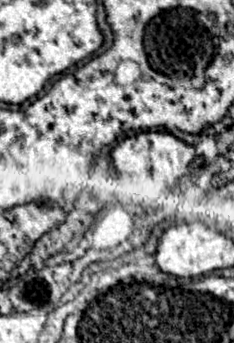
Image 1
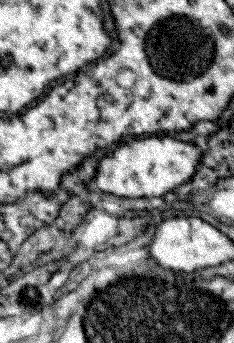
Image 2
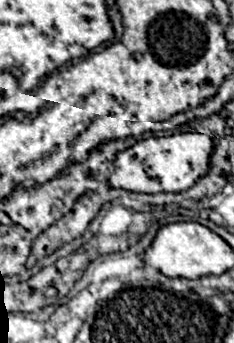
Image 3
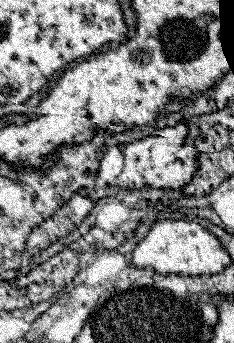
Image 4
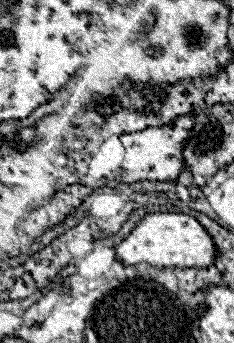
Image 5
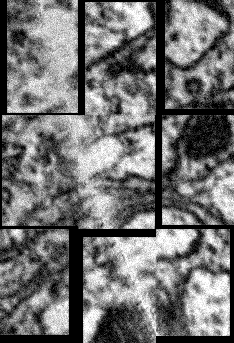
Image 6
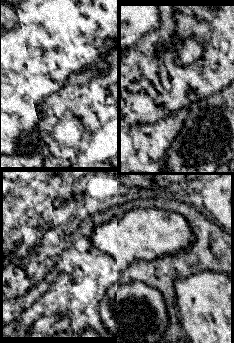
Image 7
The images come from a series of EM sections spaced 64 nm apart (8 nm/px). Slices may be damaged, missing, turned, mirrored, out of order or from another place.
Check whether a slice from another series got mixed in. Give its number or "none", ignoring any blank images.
none

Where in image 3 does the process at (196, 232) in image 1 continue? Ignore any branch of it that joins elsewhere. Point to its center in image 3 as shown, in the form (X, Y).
(189, 251)

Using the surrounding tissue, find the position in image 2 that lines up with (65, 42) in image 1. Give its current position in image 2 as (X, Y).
(64, 48)

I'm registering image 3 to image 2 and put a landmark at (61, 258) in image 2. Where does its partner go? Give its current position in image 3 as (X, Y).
(79, 256)

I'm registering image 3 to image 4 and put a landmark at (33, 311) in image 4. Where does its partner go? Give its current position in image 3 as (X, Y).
(37, 313)

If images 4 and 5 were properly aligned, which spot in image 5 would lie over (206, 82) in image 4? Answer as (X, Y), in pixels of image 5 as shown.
(217, 78)

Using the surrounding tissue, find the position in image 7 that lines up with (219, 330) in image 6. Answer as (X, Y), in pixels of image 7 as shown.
(221, 335)

